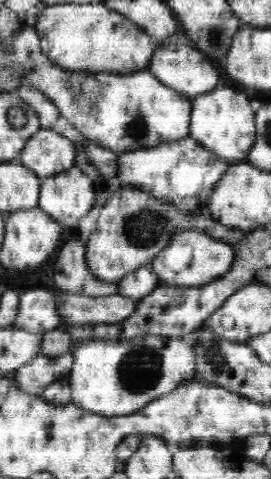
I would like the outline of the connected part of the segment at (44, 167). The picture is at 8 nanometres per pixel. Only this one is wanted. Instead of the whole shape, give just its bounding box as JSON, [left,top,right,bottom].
[17,129,76,180]

